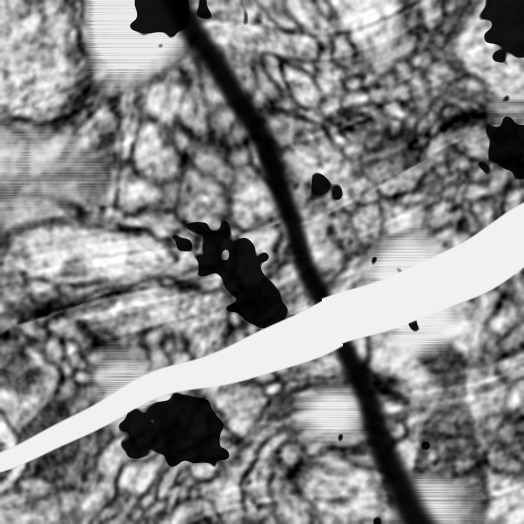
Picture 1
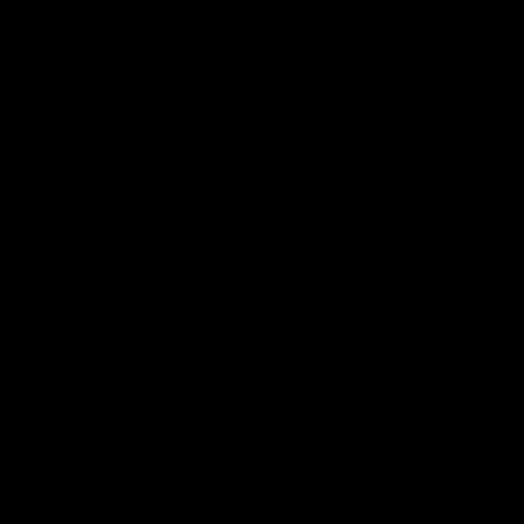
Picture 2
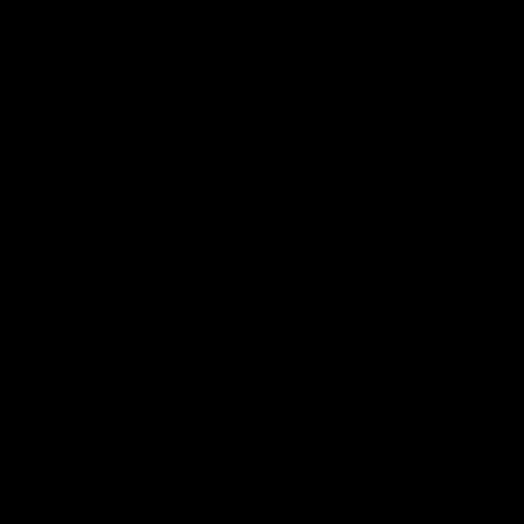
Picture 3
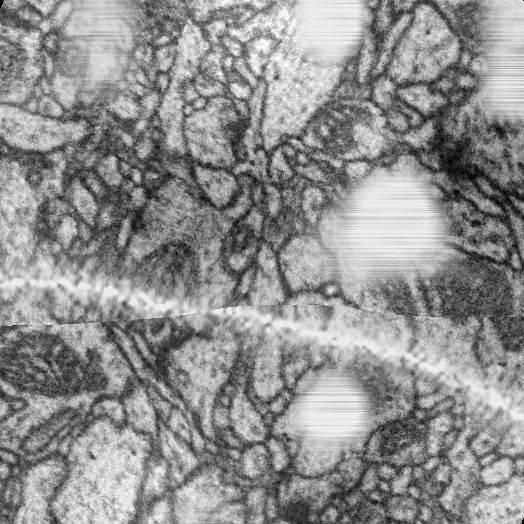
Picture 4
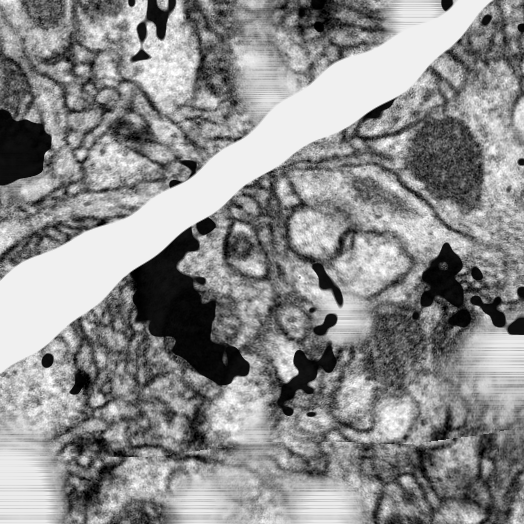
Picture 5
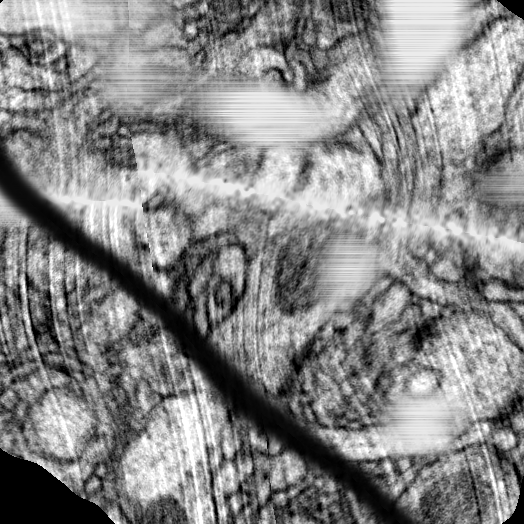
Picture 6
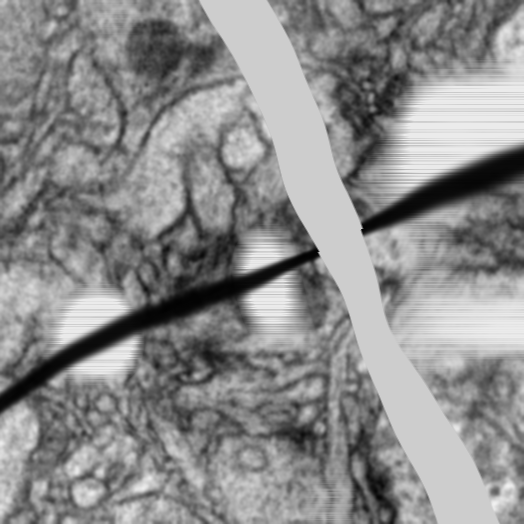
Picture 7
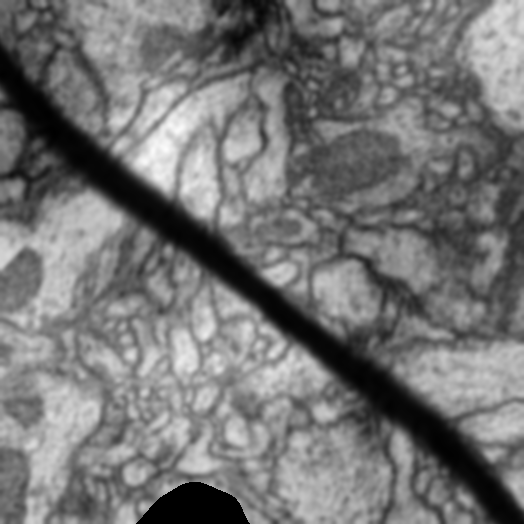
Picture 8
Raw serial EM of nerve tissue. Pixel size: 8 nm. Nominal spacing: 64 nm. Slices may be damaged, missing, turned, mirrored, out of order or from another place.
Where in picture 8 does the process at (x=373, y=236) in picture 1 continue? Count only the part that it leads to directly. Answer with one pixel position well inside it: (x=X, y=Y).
(x=289, y=226)

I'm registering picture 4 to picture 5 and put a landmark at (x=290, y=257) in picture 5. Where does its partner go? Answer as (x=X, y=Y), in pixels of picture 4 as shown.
(x=272, y=267)

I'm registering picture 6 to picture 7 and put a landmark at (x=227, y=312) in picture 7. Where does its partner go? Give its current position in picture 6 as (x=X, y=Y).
(x=277, y=314)

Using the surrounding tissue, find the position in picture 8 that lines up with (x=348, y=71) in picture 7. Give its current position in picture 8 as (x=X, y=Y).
(x=296, y=67)

